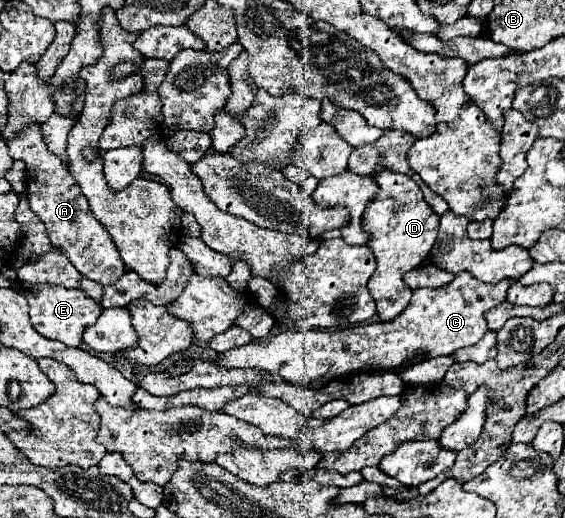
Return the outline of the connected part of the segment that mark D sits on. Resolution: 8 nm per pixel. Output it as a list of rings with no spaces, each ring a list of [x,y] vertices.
[[[382,169],[374,175],[374,181],[378,183],[380,191],[366,205],[364,227],[366,231],[370,231],[370,243],[366,245],[376,255],[378,267],[368,281],[368,289],[376,301],[380,321],[392,321],[408,307],[410,299],[410,289],[402,281],[402,275],[428,259],[438,235],[440,217],[424,201],[422,189],[408,175]]]

